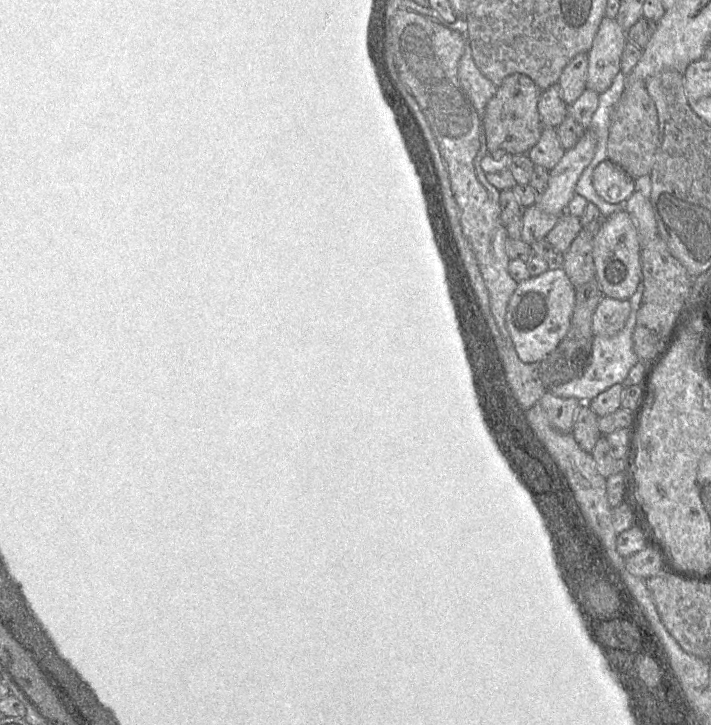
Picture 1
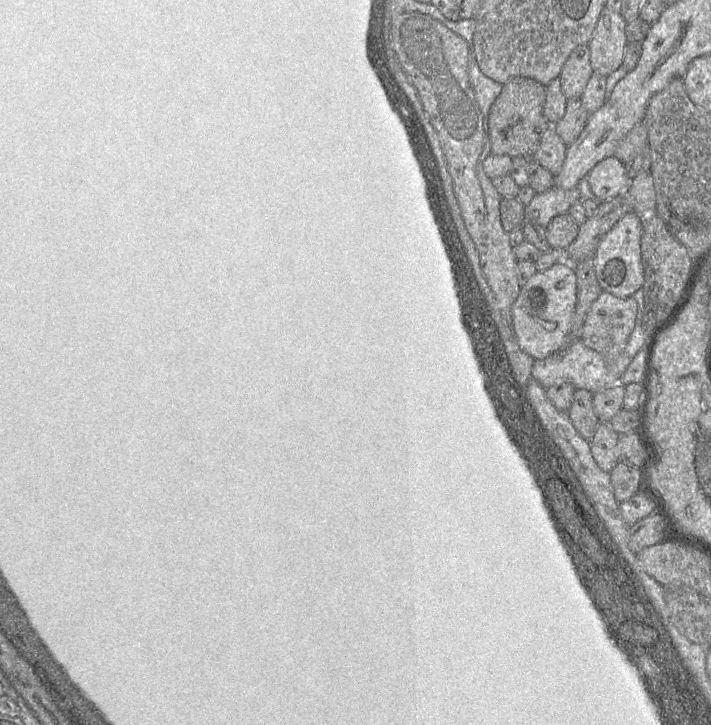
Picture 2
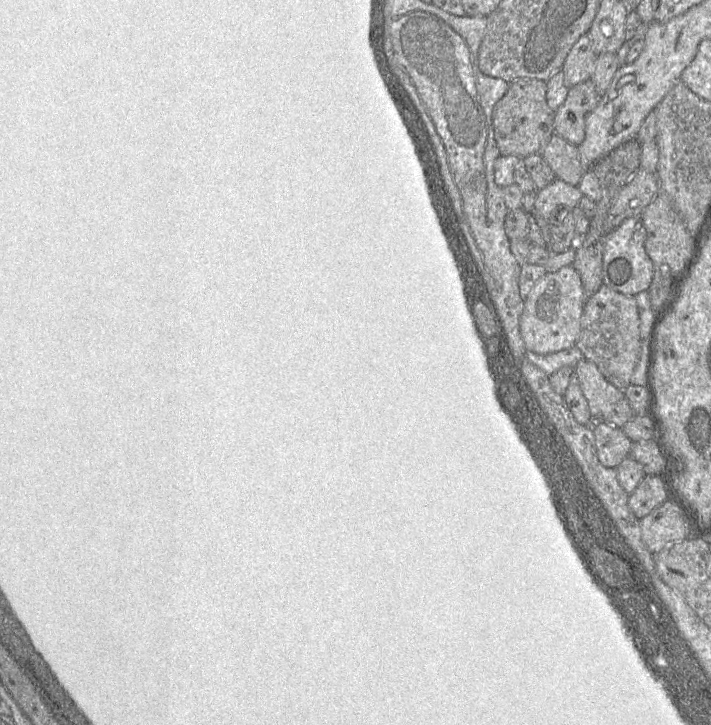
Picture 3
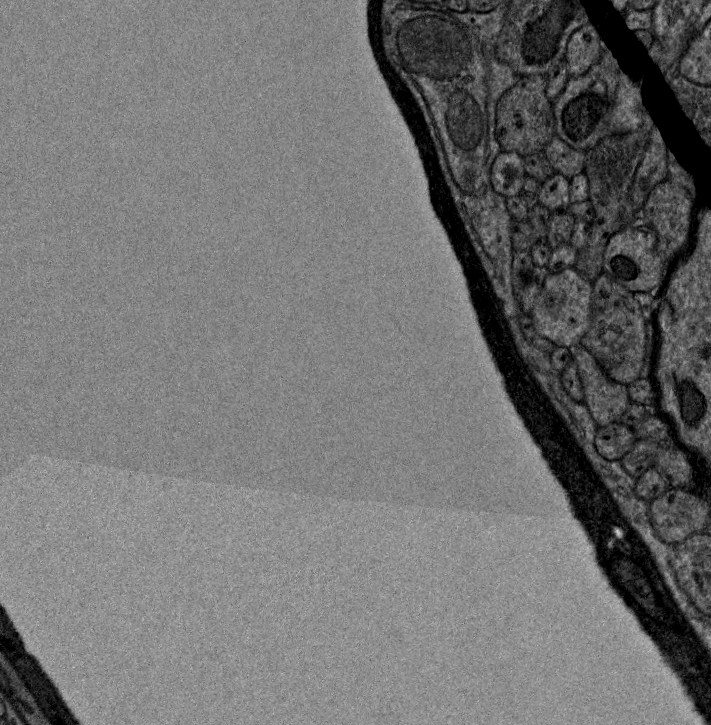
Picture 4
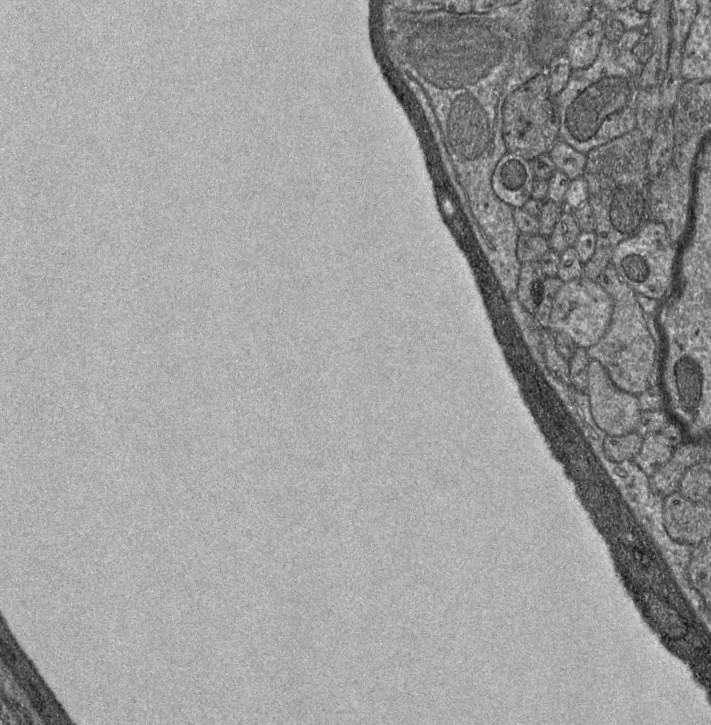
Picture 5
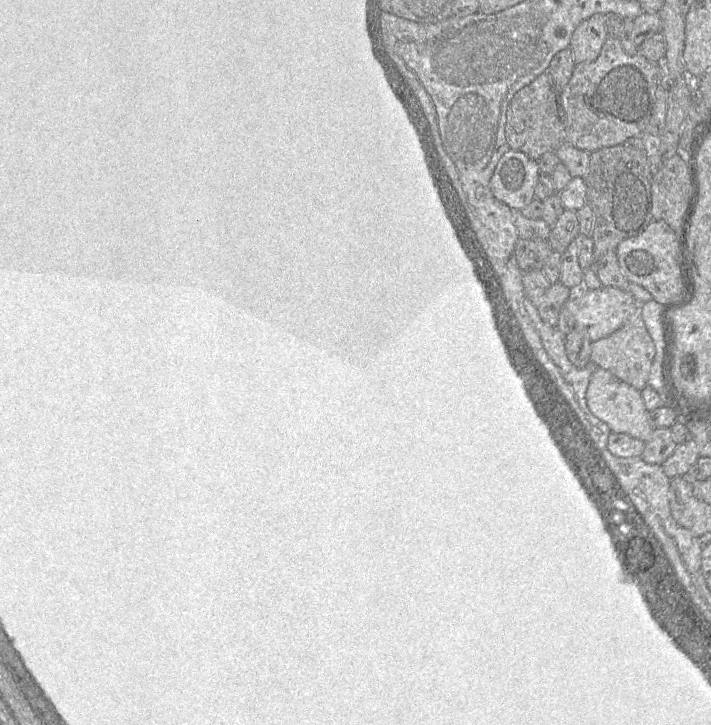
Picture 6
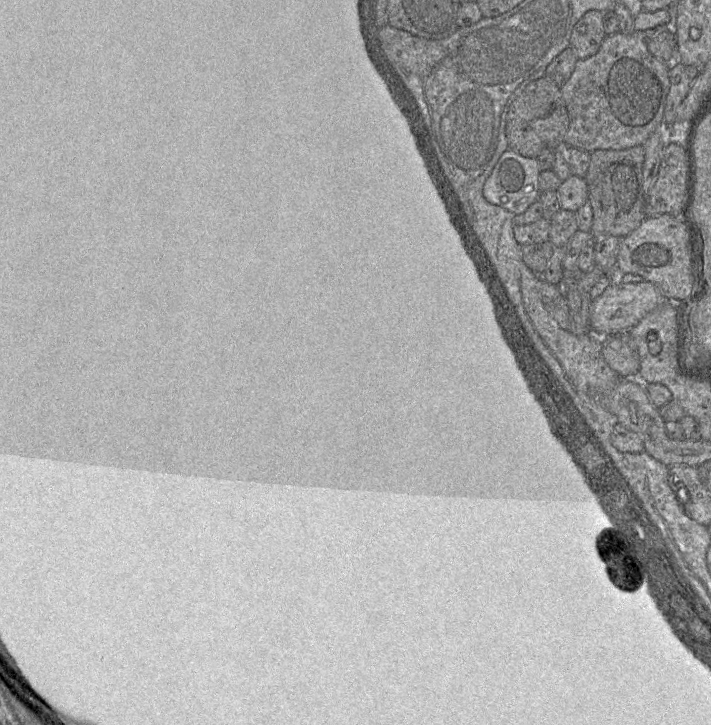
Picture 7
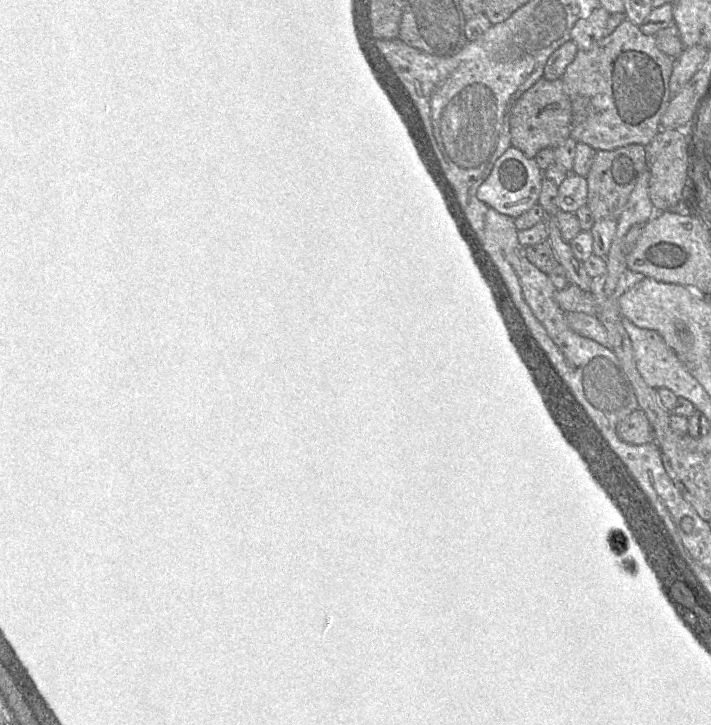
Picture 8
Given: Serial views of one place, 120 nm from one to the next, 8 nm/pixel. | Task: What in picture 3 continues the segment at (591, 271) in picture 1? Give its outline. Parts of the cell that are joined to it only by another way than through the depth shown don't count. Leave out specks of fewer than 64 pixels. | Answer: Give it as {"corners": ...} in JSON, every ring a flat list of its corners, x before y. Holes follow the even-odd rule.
{"corners":[[638,168,614,198,604,220,604,233,612,232,626,218,641,215,659,192,657,174]]}

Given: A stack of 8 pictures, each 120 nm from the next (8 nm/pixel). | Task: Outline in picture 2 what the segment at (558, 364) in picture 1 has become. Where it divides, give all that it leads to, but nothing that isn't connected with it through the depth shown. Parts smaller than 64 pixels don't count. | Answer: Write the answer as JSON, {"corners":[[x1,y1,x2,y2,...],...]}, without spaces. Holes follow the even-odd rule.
{"corners":[[594,257,587,258,573,265,577,278,577,302,572,318,571,332,566,339,564,347,575,340,580,340,579,335,586,315,593,302,603,291,596,277]]}

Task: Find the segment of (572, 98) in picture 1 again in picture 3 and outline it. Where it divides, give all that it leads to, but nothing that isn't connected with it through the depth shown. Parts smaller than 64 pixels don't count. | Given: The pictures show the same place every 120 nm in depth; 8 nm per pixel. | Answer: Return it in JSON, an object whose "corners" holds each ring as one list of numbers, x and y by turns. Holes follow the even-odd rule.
{"corners":[[588,34,582,35,573,45,562,67,566,86,570,88,591,79,597,57]]}

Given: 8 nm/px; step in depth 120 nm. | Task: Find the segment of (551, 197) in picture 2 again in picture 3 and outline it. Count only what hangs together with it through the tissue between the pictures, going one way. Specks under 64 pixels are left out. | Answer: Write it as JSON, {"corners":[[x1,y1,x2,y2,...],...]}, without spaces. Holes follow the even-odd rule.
{"corners":[[559,178,537,190,534,211,545,218,551,217,558,206,568,206,572,209,578,207,580,199,584,196,578,186,568,184]]}

